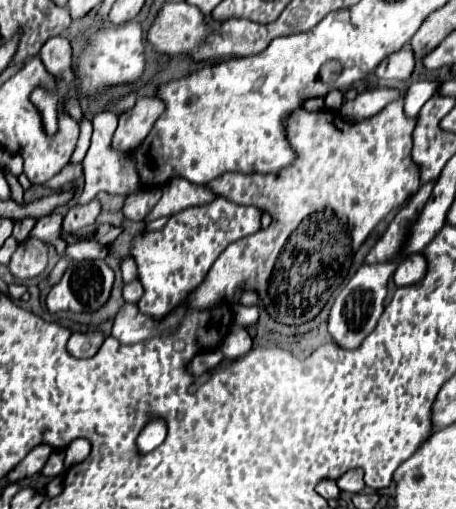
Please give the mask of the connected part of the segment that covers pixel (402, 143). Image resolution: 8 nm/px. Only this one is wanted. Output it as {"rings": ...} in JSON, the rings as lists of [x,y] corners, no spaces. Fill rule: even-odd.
{"rings":[[[403,99],[389,103],[385,109],[381,109],[381,113],[356,123],[347,123],[343,117],[325,109],[317,112],[297,109],[297,113],[289,113],[289,121],[283,121],[283,125],[287,133],[285,137],[293,153],[297,153],[297,161],[277,173],[227,173],[225,177],[217,177],[217,181],[207,185],[215,197],[267,211],[273,217],[273,223],[265,231],[231,243],[221,253],[203,285],[189,299],[193,307],[205,309],[221,299],[231,303],[235,289],[243,289],[257,291],[261,295],[261,303],[265,301],[263,307],[267,313],[283,325],[301,325],[311,321],[323,309],[319,303],[323,303],[325,297],[341,285],[347,275],[349,261],[359,249],[359,239],[355,239],[359,235],[355,235],[351,229],[373,229],[387,213],[391,213],[395,207],[401,207],[421,187],[417,175],[419,169],[411,161],[411,133],[417,125],[417,119],[405,117]],[[283,243],[303,243],[303,249],[293,253],[293,263],[287,269],[283,269]]]}

